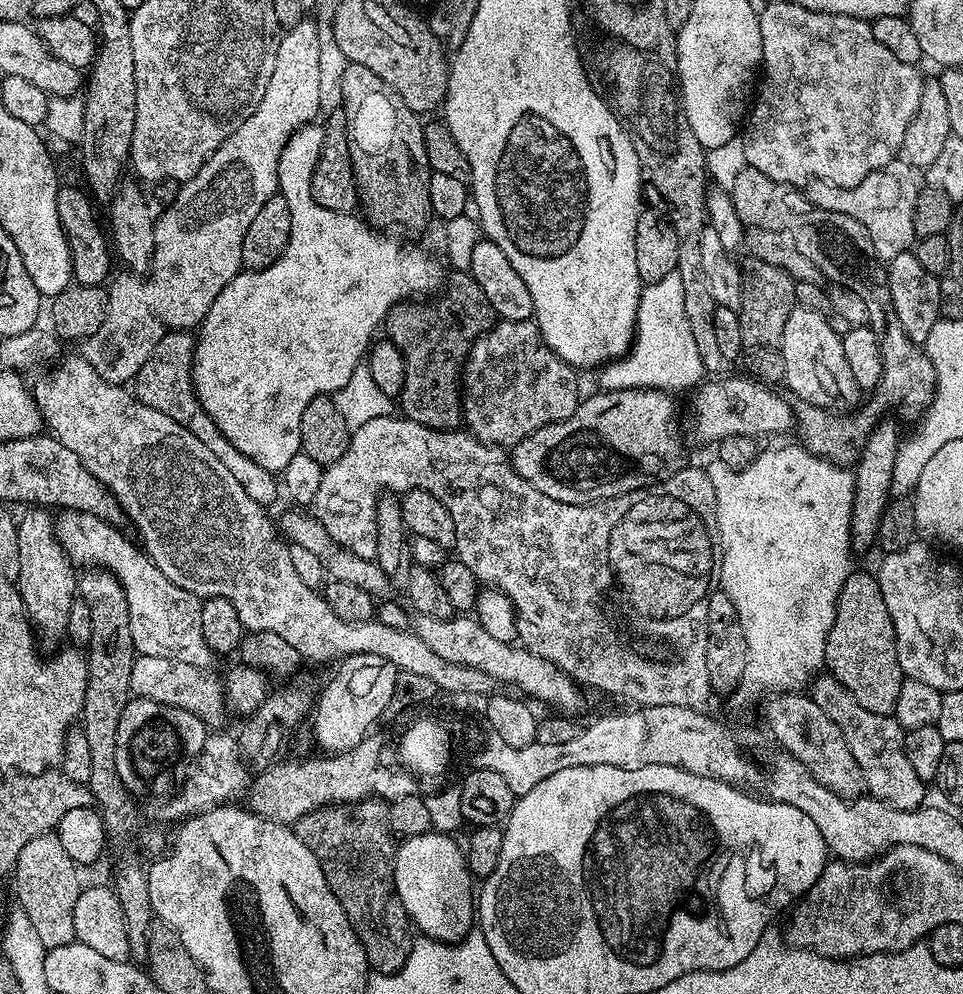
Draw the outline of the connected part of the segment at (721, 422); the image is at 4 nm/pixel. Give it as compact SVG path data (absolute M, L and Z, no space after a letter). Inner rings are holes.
M740 376L734 377L733 380L713 379L716 380L713 384L705 383L695 393L696 428L700 431L701 438L719 442L727 436L761 438L760 436L776 436L779 432L791 433L794 428L791 403L774 393L777 391L769 385Z

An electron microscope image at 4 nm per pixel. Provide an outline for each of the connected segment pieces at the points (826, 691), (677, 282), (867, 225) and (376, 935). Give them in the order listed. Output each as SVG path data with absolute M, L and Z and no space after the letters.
M820 674L810 685L810 695L822 711L846 738L846 746L850 746L850 754L854 754L854 762L864 775L864 787L875 799L885 800L898 810L910 810L921 807L925 803L925 781L914 774L914 766L910 766L910 758L904 753L904 734L906 729L896 721L895 715L883 716L870 714L866 706L858 706L851 694L831 674Z
M677 271L666 274L666 278L647 285L641 291L632 347L620 359L599 369L599 387L603 391L659 388L672 394L675 388L695 389L705 379L704 363L698 354L698 346L694 346L694 334L690 334L690 308L684 305L684 295L686 289Z
M897 158L874 170L852 188L839 188L825 180L809 180L806 185L807 203L822 210L846 214L864 227L871 251L887 262L909 251L918 237L914 230L914 202L918 202L921 181L916 181L917 169L907 159Z
M369 798L351 805L347 810L337 810L329 806L306 814L296 821L294 831L300 841L318 858L322 866L322 874L326 874L326 882L334 898L338 898L342 910L346 910L346 918L354 934L358 934L358 942L362 942L362 950L366 950L369 969L382 976L389 976L402 970L412 949L414 928L396 893L394 870L398 844L394 839L391 826L388 825L388 804L380 798Z

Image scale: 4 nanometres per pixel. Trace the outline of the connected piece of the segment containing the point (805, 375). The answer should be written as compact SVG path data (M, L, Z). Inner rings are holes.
M795 307L786 318L786 330L780 335L778 345L786 362L784 384L797 400L805 400L819 408L856 410L861 407L862 390L854 382L854 373L846 362L846 350L842 350L842 338L830 326L827 315L809 308Z

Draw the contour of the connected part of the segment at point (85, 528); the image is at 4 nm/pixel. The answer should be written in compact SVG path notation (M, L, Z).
M64 510L59 515L54 520L54 531L73 565L84 570L107 570L122 586L126 606L130 606L130 634L134 634L137 653L165 656L190 666L211 669L214 650L202 634L201 597L174 586L174 582L170 582L170 578L166 578L166 574L148 559L148 553L137 545L136 549L120 533L119 527L88 512Z

